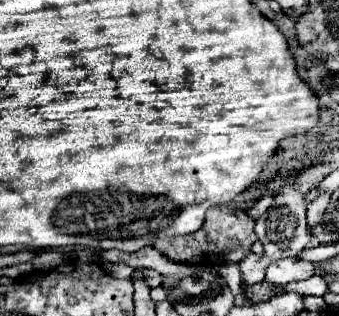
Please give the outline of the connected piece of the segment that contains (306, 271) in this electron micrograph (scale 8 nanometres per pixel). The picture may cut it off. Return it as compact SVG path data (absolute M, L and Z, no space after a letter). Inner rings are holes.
M297 257L279 259L267 267L265 281L267 283L289 283L289 281L303 281L315 275L315 265L309 261L301 261Z

